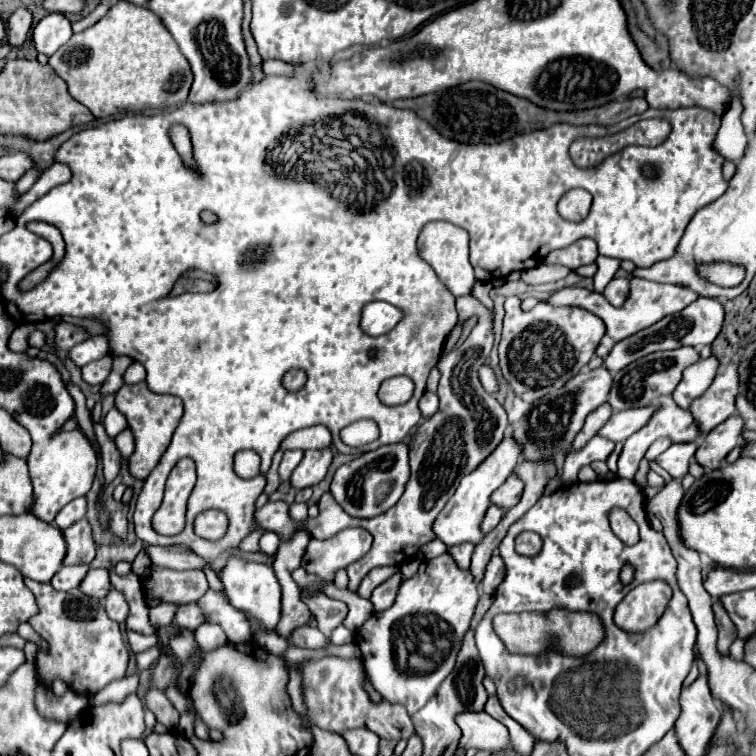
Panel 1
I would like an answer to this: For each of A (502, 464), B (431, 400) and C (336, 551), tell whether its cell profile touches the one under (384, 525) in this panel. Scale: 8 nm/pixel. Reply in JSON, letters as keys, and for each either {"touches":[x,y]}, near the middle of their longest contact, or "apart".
{"A":{"touches":[461,480]},"B":{"touches":[438,406]},"C":{"touches":[347,528]}}

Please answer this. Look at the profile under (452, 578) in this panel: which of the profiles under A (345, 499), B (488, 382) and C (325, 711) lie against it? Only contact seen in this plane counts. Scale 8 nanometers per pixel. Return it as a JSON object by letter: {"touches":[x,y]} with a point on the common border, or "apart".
{"A":"apart","B":"apart","C":{"touches":[398,703]}}

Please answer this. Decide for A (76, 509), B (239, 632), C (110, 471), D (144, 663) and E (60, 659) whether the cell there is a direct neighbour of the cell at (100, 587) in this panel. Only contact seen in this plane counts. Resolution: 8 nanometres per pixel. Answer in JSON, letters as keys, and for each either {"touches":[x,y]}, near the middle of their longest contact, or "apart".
{"A":"apart","B":"apart","C":"apart","D":"apart","E":{"touches":[89,595]}}

